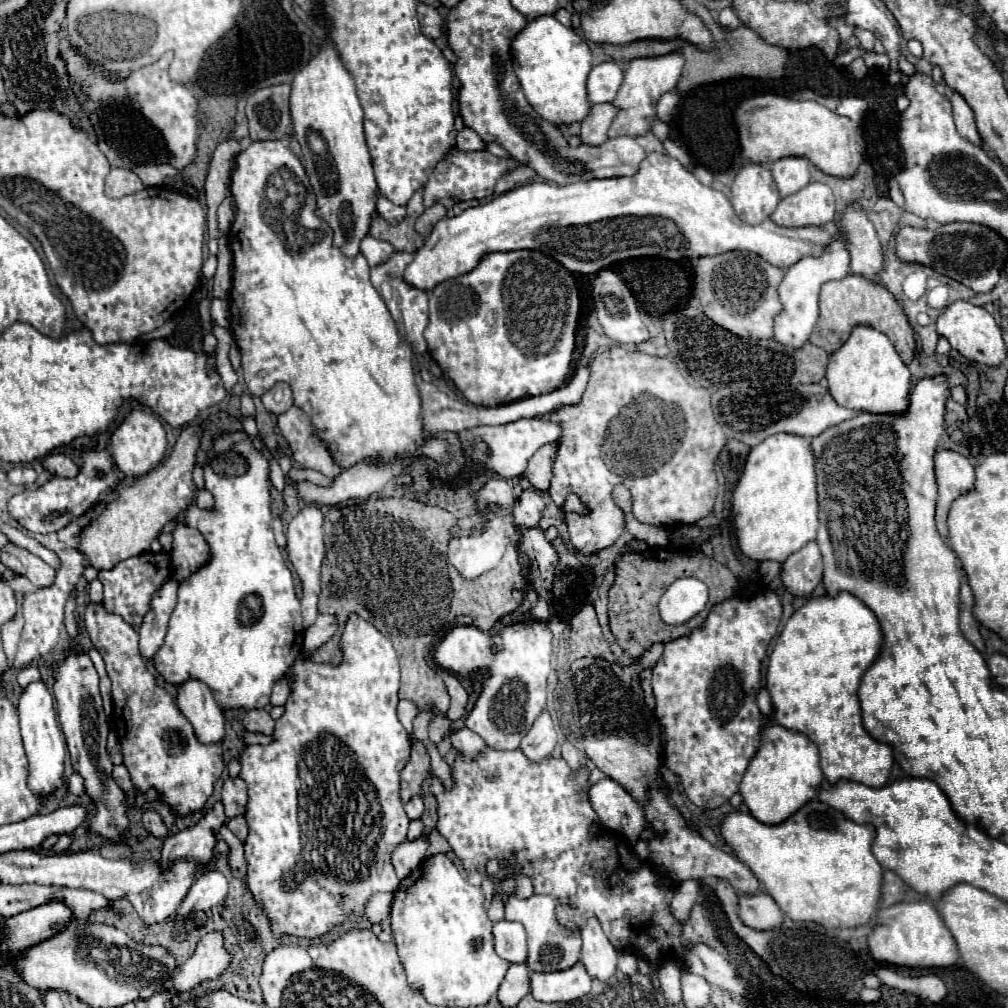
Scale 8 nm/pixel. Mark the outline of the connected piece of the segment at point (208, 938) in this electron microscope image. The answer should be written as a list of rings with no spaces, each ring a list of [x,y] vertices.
[[[211,931],[201,937],[195,953],[179,967],[169,987],[173,993],[185,993],[195,989],[207,979],[219,979],[231,965],[233,953],[223,945],[223,933]]]

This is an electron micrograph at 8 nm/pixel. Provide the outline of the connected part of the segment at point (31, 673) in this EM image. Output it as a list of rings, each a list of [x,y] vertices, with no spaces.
[[[25,667],[25,669],[21,669],[19,671],[19,675],[17,675],[17,681],[19,681],[19,685],[25,689],[31,681],[39,681],[41,679],[41,675],[39,675],[39,669],[35,669],[35,667]]]

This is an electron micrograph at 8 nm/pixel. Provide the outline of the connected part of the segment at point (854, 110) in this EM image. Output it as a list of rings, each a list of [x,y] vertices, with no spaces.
[[[845,97],[845,99],[841,99],[841,103],[835,111],[853,121],[861,121],[867,111],[867,101],[863,97]]]

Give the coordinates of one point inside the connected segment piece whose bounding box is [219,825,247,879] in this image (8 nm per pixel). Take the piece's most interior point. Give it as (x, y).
(237, 863)

